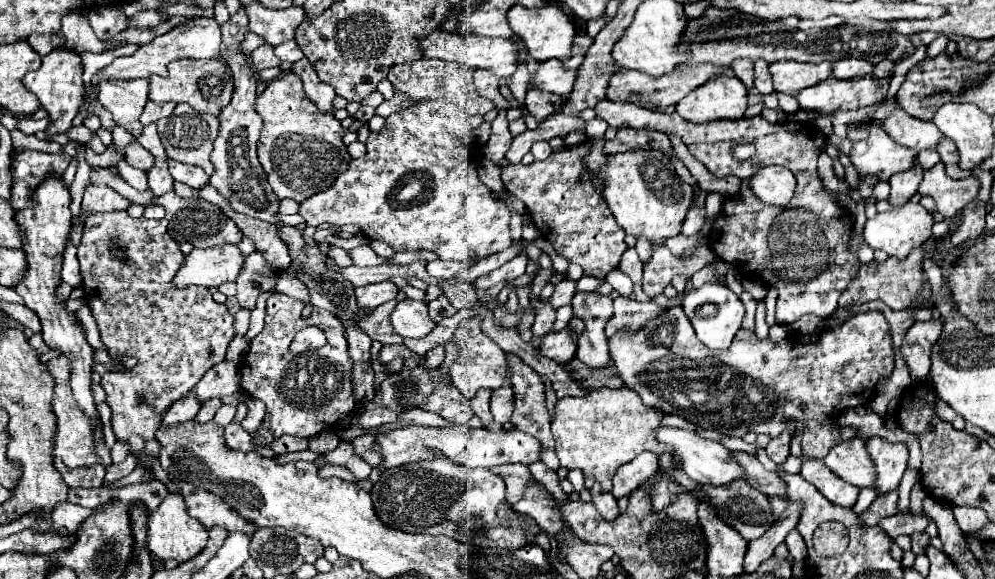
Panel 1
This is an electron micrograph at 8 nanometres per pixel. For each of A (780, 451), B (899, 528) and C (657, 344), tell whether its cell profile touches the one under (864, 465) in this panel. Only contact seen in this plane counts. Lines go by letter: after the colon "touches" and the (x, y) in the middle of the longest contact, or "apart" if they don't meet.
A: apart
B: apart
C: touches (836, 443)

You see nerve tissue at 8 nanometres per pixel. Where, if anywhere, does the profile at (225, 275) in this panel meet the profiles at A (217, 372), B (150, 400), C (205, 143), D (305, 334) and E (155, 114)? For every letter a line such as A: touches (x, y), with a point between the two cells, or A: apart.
A: apart
B: touches (188, 285)
C: apart
D: apart
E: apart

